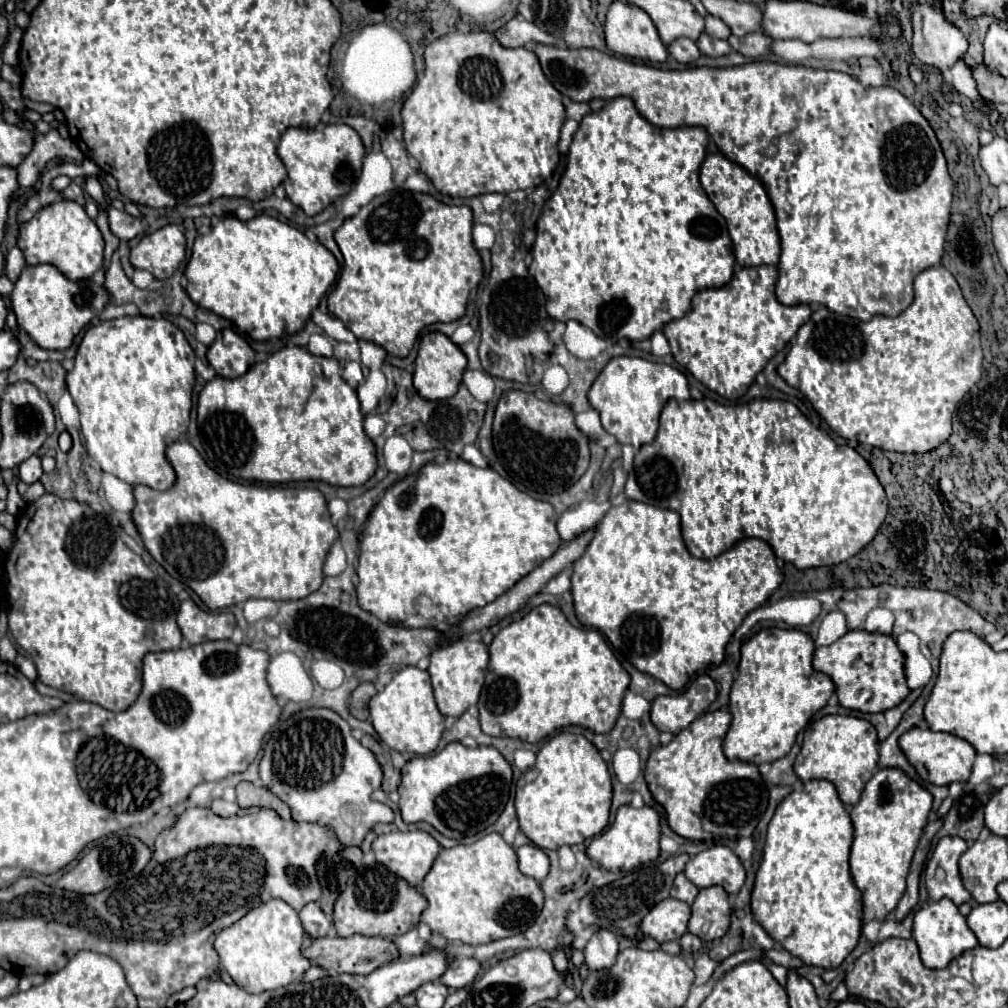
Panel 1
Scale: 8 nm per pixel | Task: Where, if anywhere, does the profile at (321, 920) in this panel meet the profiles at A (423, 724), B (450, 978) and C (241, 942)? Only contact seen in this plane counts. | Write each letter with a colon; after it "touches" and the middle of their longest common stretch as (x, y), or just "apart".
A: apart
B: apart
C: touches (301, 923)

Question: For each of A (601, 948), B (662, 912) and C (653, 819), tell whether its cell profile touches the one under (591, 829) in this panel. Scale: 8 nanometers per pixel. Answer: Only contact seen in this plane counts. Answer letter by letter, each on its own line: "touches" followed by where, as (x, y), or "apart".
A: apart
B: apart
C: touches (600, 832)

